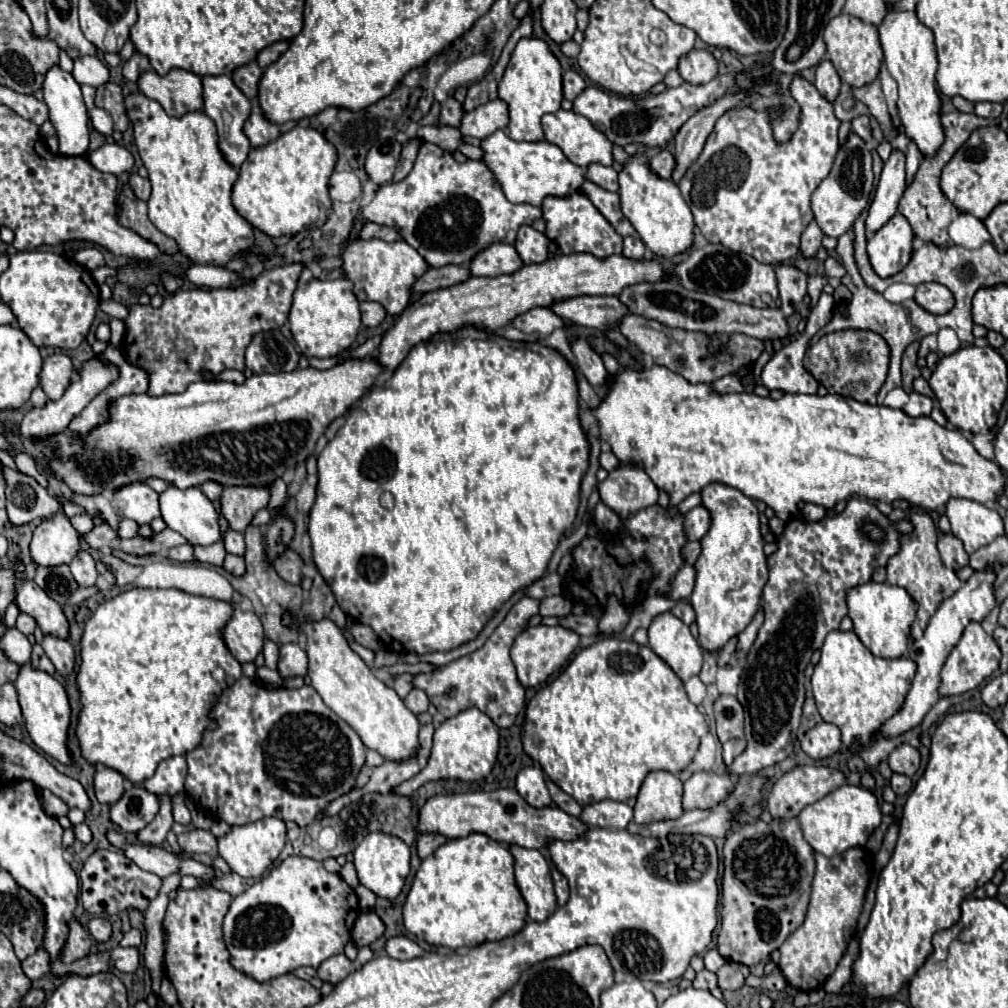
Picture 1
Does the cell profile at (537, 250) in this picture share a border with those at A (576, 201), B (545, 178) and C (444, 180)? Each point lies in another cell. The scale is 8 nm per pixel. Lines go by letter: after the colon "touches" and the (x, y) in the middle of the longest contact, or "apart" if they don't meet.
A: touches (546, 237)
B: apart
C: touches (517, 231)

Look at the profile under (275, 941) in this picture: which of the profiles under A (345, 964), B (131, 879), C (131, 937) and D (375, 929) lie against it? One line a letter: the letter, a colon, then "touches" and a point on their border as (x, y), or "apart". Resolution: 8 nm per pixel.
A: touches (329, 957)
B: apart
C: apart
D: touches (354, 924)

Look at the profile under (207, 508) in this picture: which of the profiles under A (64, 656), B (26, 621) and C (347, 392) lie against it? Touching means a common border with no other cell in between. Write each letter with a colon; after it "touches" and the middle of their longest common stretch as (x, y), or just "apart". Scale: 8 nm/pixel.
A: apart
B: apart
C: touches (183, 488)

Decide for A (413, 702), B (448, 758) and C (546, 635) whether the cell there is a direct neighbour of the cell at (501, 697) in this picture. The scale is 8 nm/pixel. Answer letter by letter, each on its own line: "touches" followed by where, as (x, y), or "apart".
A: touches (425, 693)
B: touches (479, 710)
C: touches (513, 661)

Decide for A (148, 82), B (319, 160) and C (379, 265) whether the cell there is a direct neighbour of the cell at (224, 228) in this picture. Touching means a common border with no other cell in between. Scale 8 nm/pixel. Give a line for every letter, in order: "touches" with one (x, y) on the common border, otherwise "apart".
A: touches (163, 107)
B: touches (233, 205)
C: apart

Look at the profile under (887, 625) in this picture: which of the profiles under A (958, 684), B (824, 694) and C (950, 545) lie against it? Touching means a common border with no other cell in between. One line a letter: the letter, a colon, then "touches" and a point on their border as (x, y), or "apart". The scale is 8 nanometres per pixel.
A: apart
B: touches (872, 652)
C: apart

